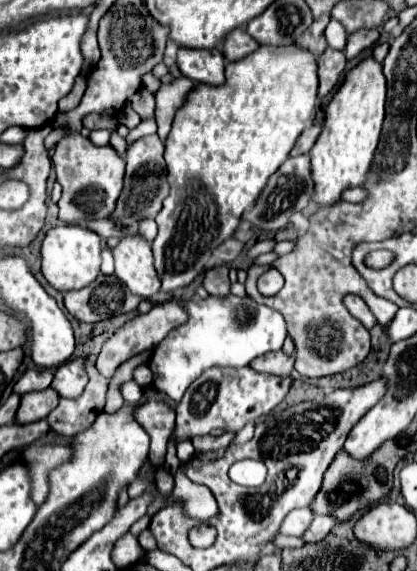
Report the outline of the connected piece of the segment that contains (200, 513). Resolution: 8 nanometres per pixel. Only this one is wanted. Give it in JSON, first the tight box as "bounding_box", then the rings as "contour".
{"bounding_box":[128,464,219,523],"contour":[[[149,464],[143,466],[134,482],[128,486],[130,499],[135,499],[146,491],[151,494],[151,505],[147,507],[149,517],[153,517],[157,511],[171,507],[171,505],[181,505],[183,515],[189,519],[195,519],[199,523],[209,523],[211,517],[217,517],[219,511],[217,511],[215,497],[205,485],[197,485],[197,483],[189,481],[181,471],[177,471],[173,491],[163,495],[156,485],[145,482],[144,474],[149,468]]]}

